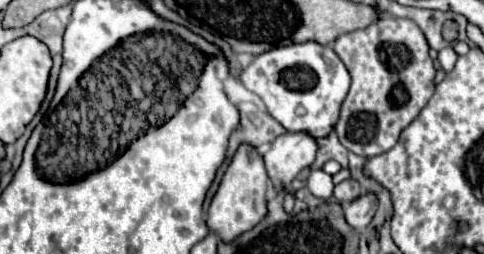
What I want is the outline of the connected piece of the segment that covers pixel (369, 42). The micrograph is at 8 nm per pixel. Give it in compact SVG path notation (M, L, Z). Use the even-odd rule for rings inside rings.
M383 17L365 29L341 35L333 51L351 75L351 89L335 125L341 145L361 157L389 151L435 91L435 67L425 35L409 19Z

